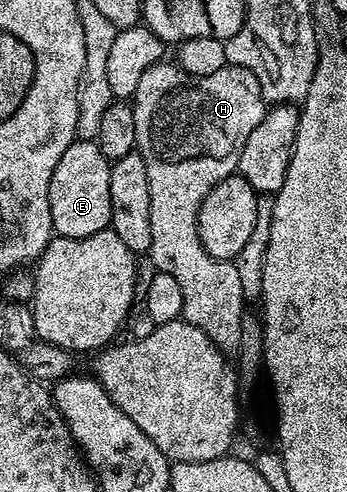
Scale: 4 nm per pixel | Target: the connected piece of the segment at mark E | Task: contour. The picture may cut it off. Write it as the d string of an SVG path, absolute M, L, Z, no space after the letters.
M77 138L76 142L62 153L62 161L54 169L54 177L50 181L50 217L52 218L52 229L56 235L62 237L90 237L99 231L109 230L112 222L112 210L110 209L110 173L112 163L102 153L102 149L91 139Z

